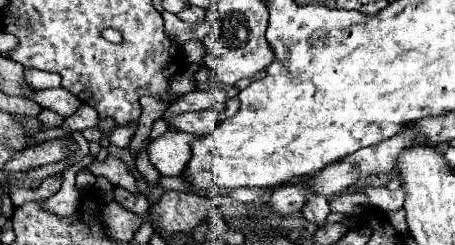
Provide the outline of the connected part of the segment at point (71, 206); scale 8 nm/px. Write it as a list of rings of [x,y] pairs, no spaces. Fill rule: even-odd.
[[[88,154],[77,164],[70,166],[63,172],[63,186],[55,196],[51,196],[49,200],[41,202],[41,208],[55,214],[55,216],[73,216],[80,207],[81,195],[75,187],[75,176],[77,172],[84,169],[96,159],[95,156]],[[49,204],[49,206],[45,206]]]

